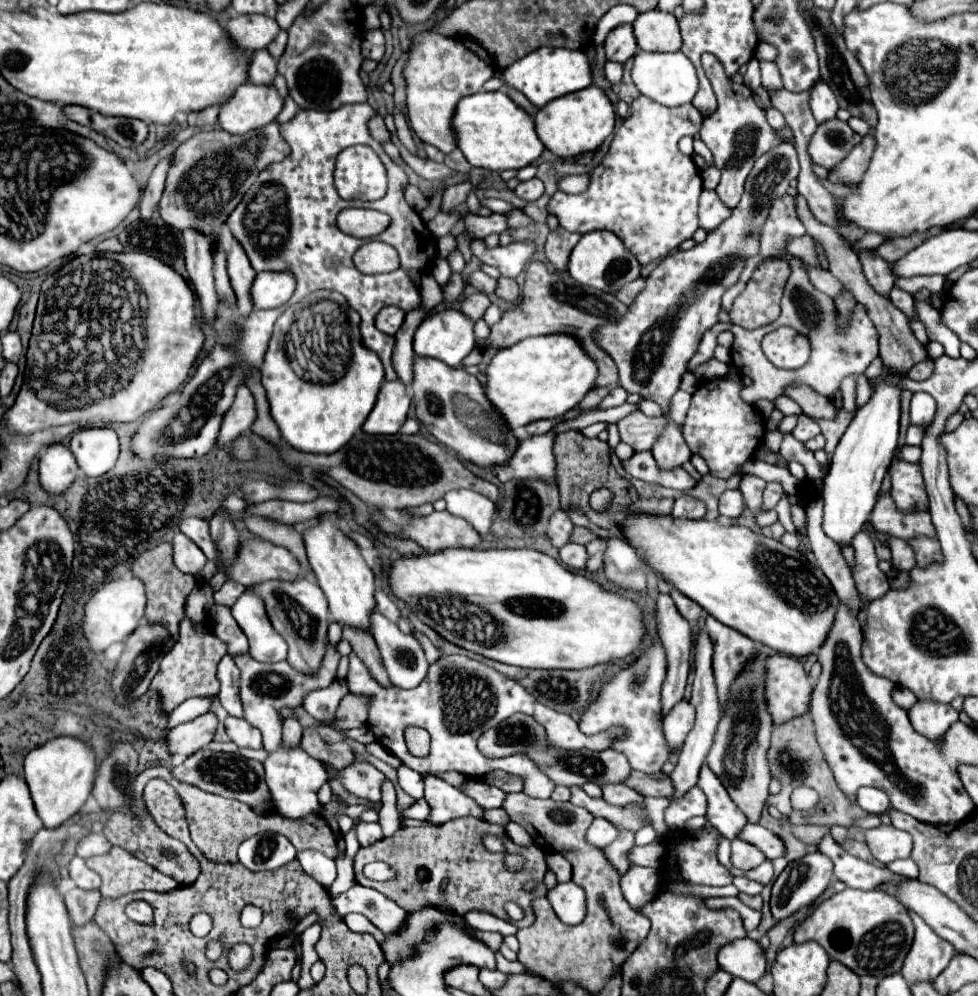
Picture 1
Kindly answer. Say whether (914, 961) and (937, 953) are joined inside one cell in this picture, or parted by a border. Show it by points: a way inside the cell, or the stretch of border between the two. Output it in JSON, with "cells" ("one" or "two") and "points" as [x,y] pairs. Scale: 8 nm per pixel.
{"cells":"one","points":[[920,952]]}

